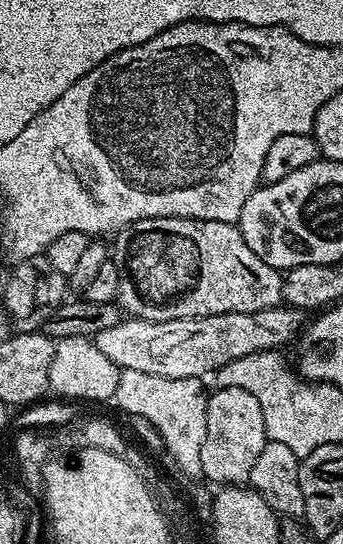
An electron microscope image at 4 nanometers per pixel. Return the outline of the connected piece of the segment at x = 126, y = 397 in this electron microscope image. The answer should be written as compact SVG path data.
M141 370L120 371L119 385L115 391L114 403L119 403L123 412L131 416L144 416L153 427L159 431L161 439L167 443L175 464L180 468L184 477L199 478L203 476L201 470L201 442L205 442L205 418L207 417L208 389L203 389L204 381L200 377L193 378L161 378L157 374L141 374Z

